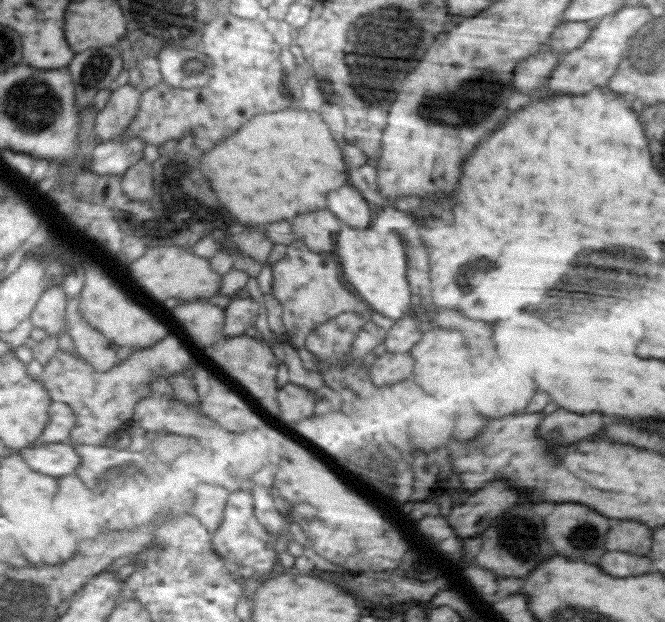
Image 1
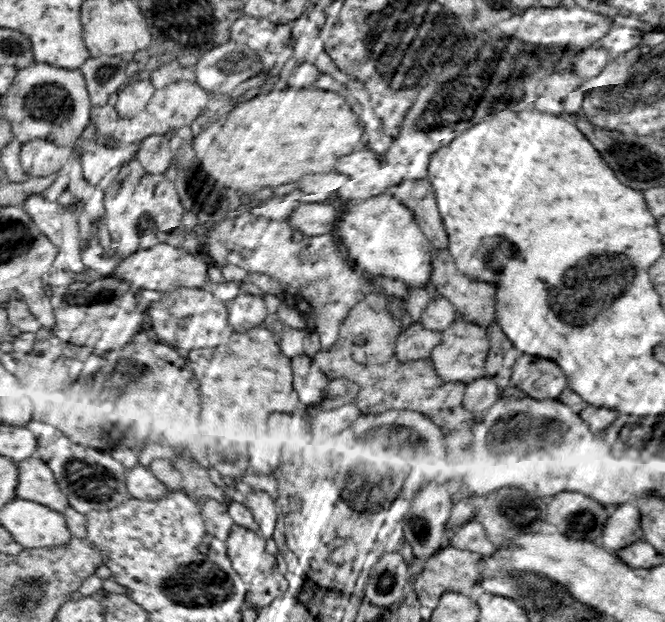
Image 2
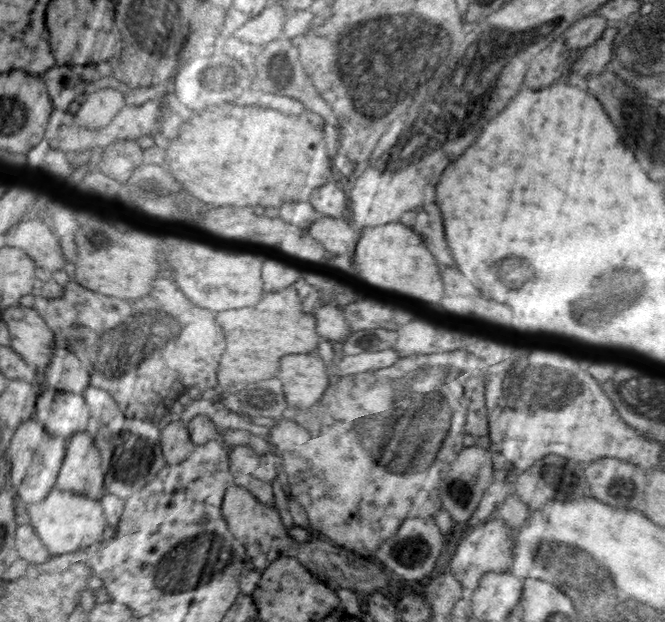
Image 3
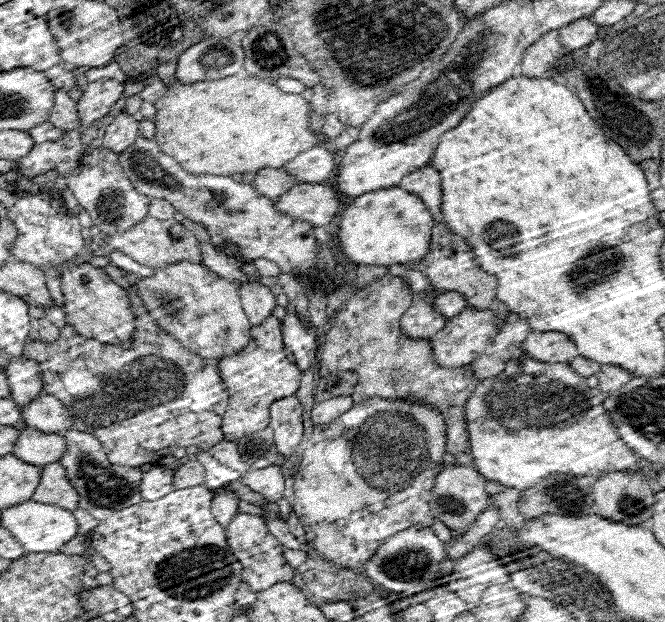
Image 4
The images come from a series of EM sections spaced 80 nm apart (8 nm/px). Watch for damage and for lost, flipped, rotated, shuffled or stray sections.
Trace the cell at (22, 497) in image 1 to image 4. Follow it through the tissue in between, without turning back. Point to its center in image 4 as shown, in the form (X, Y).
(12, 484)

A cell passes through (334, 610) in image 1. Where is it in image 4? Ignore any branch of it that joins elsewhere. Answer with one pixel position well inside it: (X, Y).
(281, 618)

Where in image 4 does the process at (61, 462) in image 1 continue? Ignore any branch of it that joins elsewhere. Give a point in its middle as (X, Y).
(40, 450)

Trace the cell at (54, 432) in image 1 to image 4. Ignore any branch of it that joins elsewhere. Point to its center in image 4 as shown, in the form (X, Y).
(45, 414)

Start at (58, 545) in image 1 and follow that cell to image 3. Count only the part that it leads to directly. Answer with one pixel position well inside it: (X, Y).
(65, 524)

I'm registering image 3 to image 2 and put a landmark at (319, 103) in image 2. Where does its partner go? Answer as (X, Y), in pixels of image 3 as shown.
(296, 133)

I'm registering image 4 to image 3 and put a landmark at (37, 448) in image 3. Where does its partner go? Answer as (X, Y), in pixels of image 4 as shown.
(17, 476)

